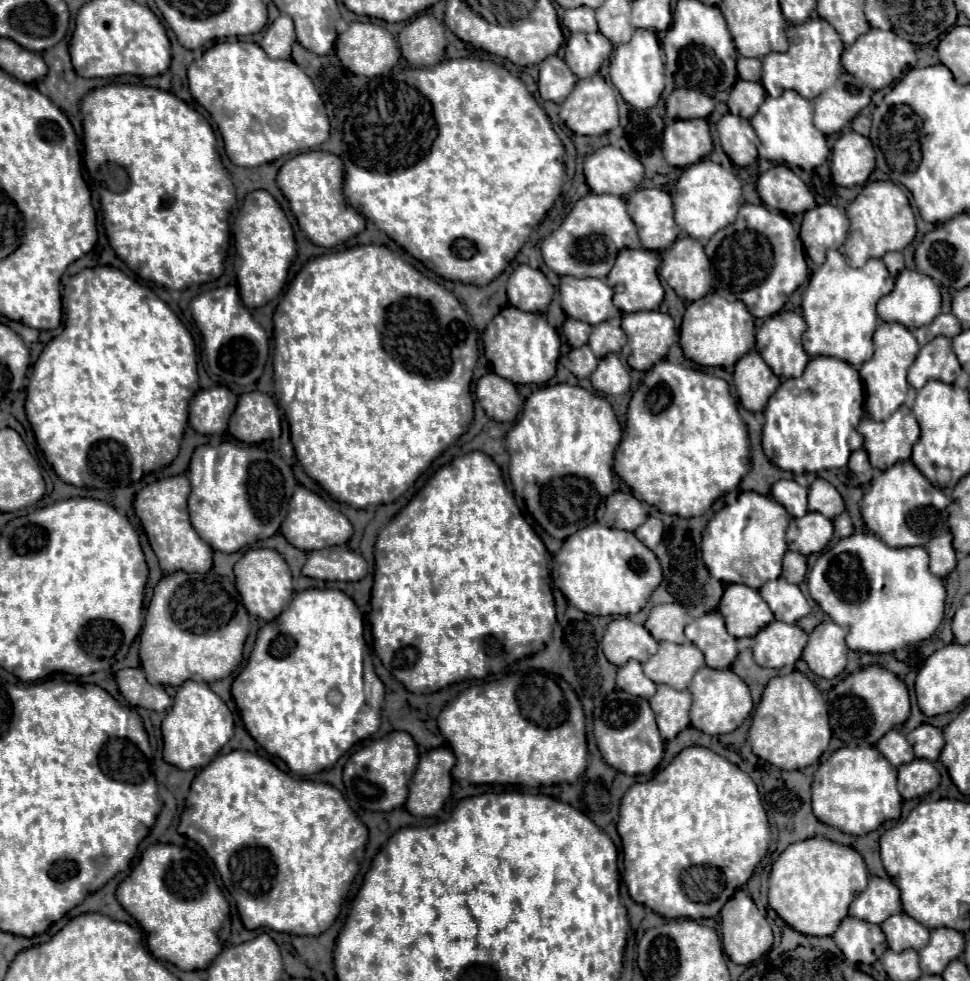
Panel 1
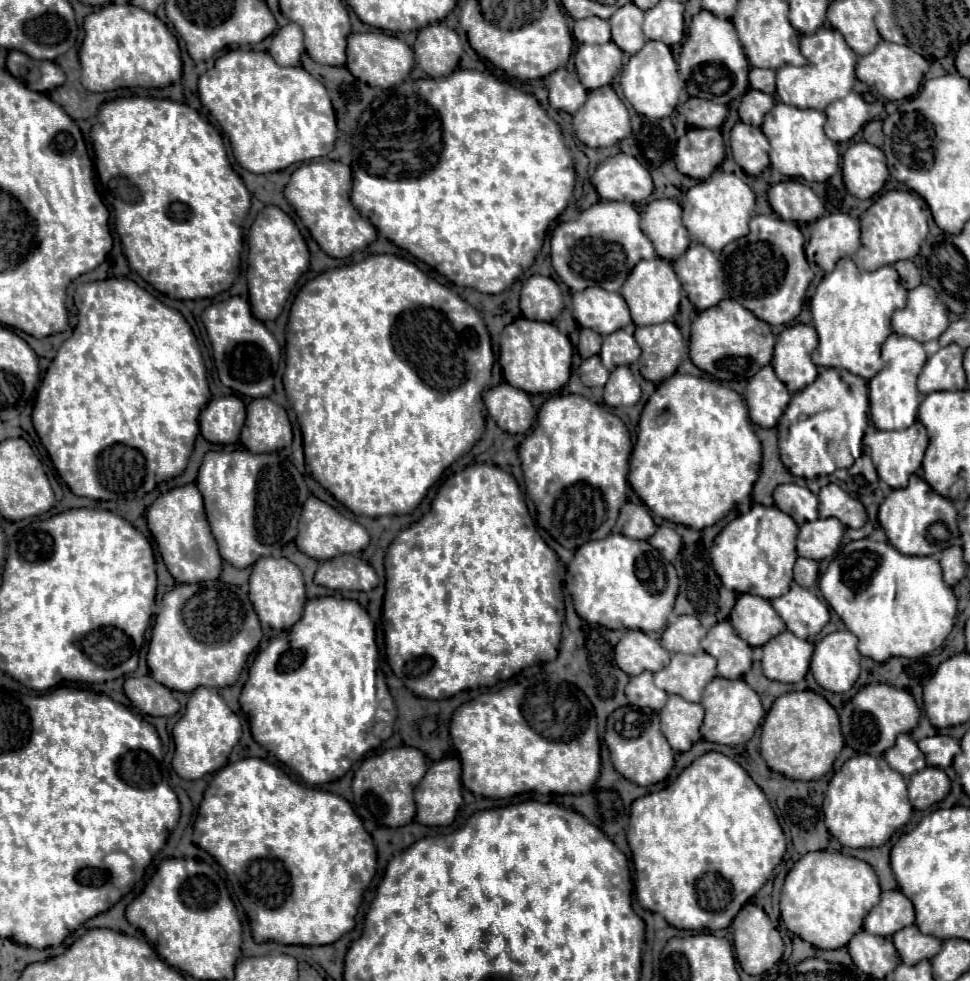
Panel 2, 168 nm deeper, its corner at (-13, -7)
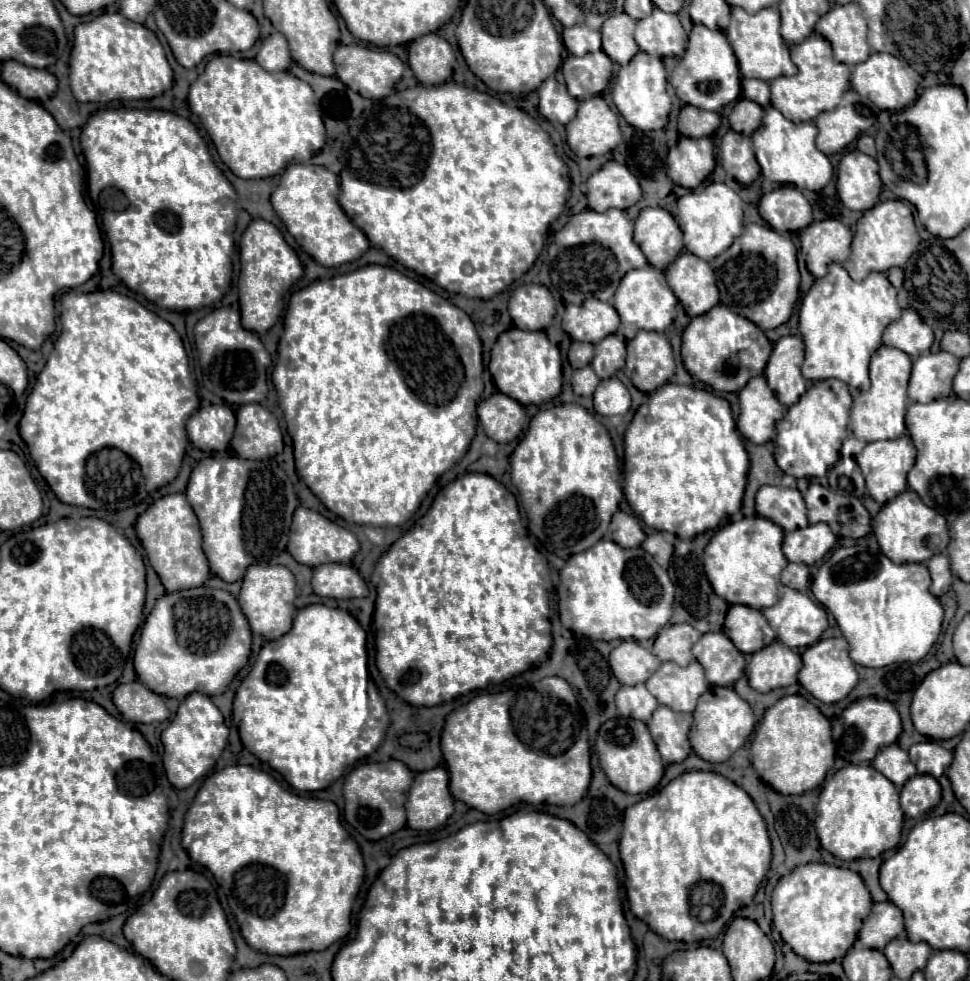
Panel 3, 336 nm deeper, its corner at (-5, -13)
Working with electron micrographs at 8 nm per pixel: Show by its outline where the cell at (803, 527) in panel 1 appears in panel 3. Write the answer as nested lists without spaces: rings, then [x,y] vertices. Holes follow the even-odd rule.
[[[823,522],[809,524],[807,528],[785,532],[783,554],[789,562],[801,562],[811,566],[833,548],[835,540],[835,534]]]

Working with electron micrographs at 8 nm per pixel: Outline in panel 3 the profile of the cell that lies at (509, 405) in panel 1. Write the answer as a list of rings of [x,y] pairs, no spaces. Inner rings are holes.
[[[495,392],[491,398],[479,402],[477,414],[485,434],[499,444],[515,440],[523,430],[525,422],[523,406],[501,392]]]

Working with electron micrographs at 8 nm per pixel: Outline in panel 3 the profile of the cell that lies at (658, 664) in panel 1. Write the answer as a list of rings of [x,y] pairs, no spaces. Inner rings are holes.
[[[695,660],[685,668],[675,662],[663,662],[645,686],[661,706],[691,714],[695,712],[699,696],[709,688],[709,682],[705,680],[703,666]]]

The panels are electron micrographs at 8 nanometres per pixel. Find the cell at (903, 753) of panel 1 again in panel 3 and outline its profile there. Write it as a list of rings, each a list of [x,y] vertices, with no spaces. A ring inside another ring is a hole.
[[[897,744],[885,746],[885,750],[879,750],[877,758],[873,760],[873,766],[881,774],[885,774],[885,778],[889,778],[899,790],[909,778],[917,774],[917,768],[911,764],[909,754],[901,750]]]

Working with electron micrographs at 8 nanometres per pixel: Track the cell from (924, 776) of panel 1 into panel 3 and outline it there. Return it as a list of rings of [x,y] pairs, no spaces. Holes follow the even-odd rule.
[[[917,774],[901,790],[901,808],[907,816],[917,818],[935,808],[941,800],[941,786],[933,776]]]

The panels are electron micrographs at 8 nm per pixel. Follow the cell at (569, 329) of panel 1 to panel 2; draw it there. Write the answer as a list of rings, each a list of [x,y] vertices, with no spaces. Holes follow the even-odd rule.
[[[583,328],[577,350],[579,350],[581,358],[591,358],[591,356],[599,354],[601,344],[603,344],[603,338],[601,338],[597,332],[593,332],[593,330],[589,330],[589,328]]]

